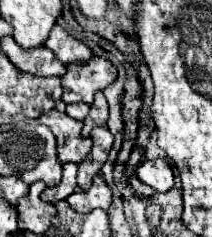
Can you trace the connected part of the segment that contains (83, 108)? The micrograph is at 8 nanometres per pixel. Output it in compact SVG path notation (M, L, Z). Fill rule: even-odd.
M71 103L71 105L67 105L67 113L71 117L83 121L87 117L87 113L89 113L89 105L87 103Z

